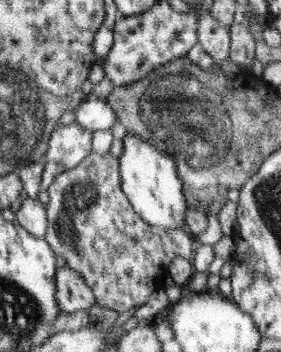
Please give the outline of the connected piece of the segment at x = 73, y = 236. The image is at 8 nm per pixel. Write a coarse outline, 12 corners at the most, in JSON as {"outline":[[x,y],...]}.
{"outline":[[118,158],[58,175],[45,240],[98,305],[124,312],[190,260],[187,230],[146,223]]}

